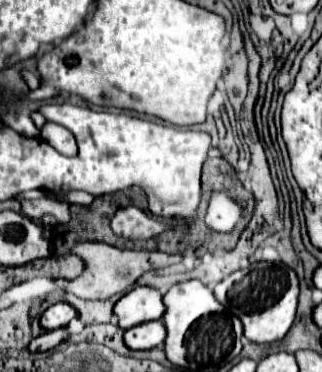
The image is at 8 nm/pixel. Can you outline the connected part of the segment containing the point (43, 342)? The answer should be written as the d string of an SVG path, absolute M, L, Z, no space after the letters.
M60 327L54 331L46 331L44 335L38 335L36 339L32 339L32 343L28 345L30 351L50 351L56 345L64 343L70 337L70 329L68 327Z

